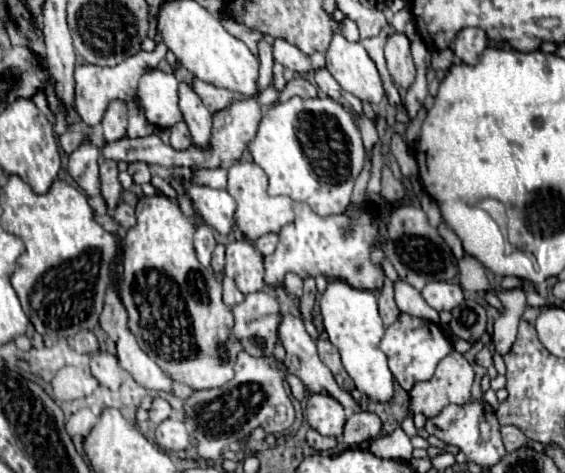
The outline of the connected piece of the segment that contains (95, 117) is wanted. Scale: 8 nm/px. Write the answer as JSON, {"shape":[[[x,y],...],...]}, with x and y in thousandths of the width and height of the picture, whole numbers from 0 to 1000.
{"shape":[[[283,89],[273,110],[248,106],[241,118],[230,118],[227,127],[219,127],[216,135],[209,135],[202,144],[163,140],[163,135],[145,135],[142,144],[135,144],[131,161],[135,161],[135,237],[138,237],[138,245],[152,262],[170,266],[170,262],[177,262],[177,254],[181,254],[181,245],[184,245],[184,237],[198,211],[216,211],[219,220],[241,211],[241,182],[244,182],[248,161],[258,148],[276,144],[280,131],[294,118],[296,108],[296,97]]]}

